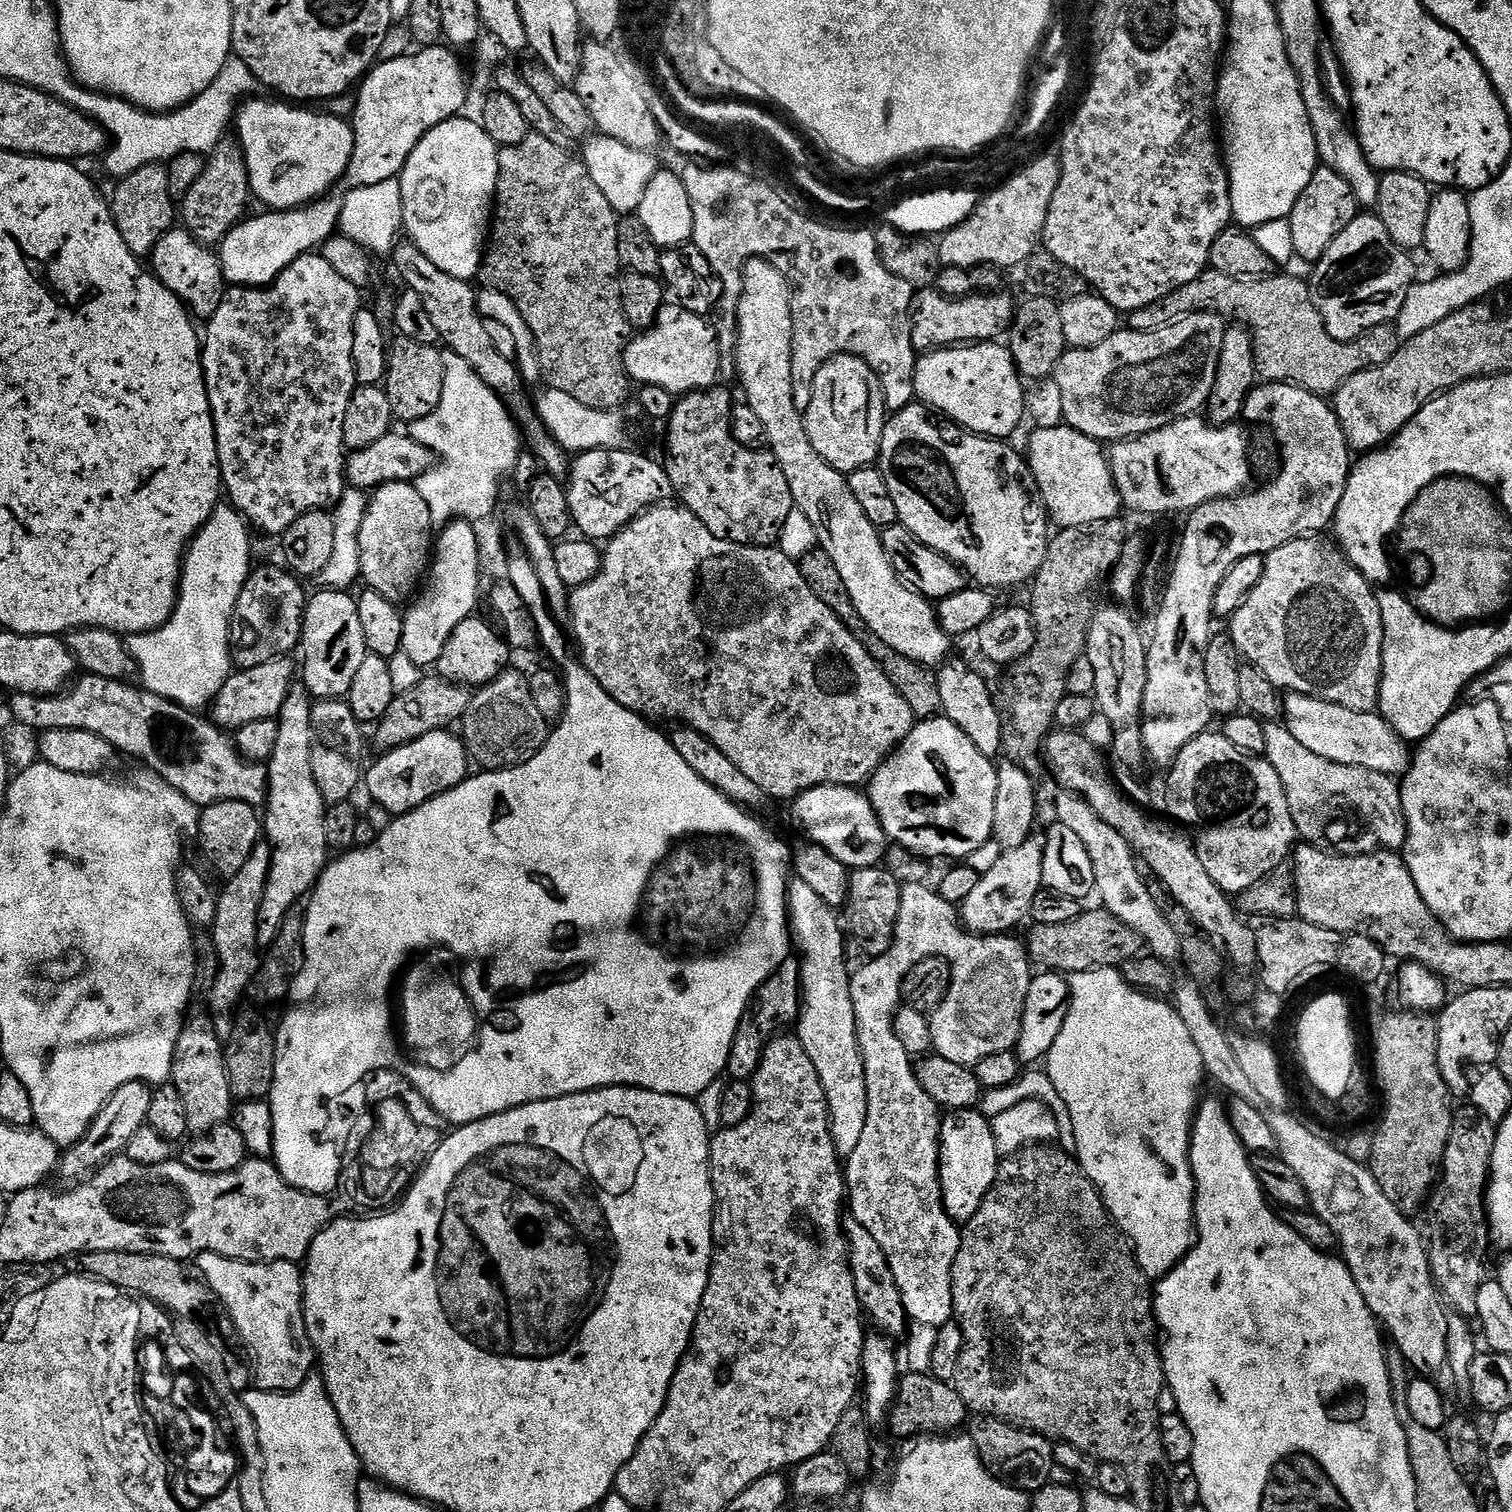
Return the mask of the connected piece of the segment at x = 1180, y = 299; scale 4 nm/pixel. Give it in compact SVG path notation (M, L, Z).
M1205 270L1198 278L1194 278L1194 282L1186 282L1186 286L1178 286L1178 290L1166 294L1166 298L1158 298L1158 302L1150 302L1150 306L1142 306L1138 310L1127 313L1127 327L1133 332L1153 332L1195 312L1215 312L1217 316L1223 316L1225 321L1235 322L1251 332L1256 375L1261 381L1274 384L1297 384L1298 387L1325 398L1336 393L1347 380L1354 378L1354 374L1367 368L1382 366L1390 362L1394 354L1398 354L1402 341L1392 324L1374 326L1357 340L1330 338L1322 314L1316 308L1316 301L1312 298L1311 287L1305 281L1303 284L1296 276L1276 275L1231 276Z

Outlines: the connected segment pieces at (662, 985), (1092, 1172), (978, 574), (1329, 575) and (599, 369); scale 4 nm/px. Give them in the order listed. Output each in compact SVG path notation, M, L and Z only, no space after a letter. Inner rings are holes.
M579 659L565 662L564 668L562 667L562 679L564 681L564 714L555 727L549 731L547 742L542 746L542 750L538 750L538 754L534 754L534 758L530 758L519 768L503 768L501 772L477 771L477 776L476 773L469 775L468 779L462 781L454 790L435 796L433 800L427 800L425 804L418 806L413 812L406 813L405 816L395 817L390 827L379 833L377 840L372 845L365 848L355 847L337 855L340 857L337 860L335 857L329 863L323 874L320 875L320 880L316 883L315 888L312 889L310 899L307 901L308 913L304 923L304 965L300 973L296 975L290 993L293 1001L295 999L312 1000L312 1004L300 1004L297 1008L290 1009L285 1014L280 1028L278 1024L274 1032L276 1037L276 1065L274 1066L272 1095L270 1097L272 1113L274 1114L273 1155L276 1169L280 1171L286 1182L290 1182L290 1186L310 1194L331 1197L339 1189L346 1158L355 1155L357 1152L358 1133L364 1124L368 1124L368 1120L364 1120L364 1116L368 1116L368 1104L392 1104L392 1096L396 1096L396 1092L404 1092L404 1088L412 1088L413 1086L416 1086L423 1094L423 1096L416 1096L416 1100L422 1100L424 1097L431 1098L432 1106L445 1112L450 1119L469 1120L472 1124L503 1112L509 1112L509 1110L518 1106L526 1106L539 1100L553 1100L563 1096L573 1096L579 1092L593 1092L595 1088L645 1088L658 1094L700 1098L700 1095L715 1082L716 1076L721 1075L723 1077L725 1075L728 1059L730 1058L730 1046L734 1042L738 1022L742 1022L744 1011L751 1004L753 994L759 990L762 982L769 980L775 972L781 971L789 963L788 955L793 955L794 952L792 929L788 923L790 848L788 852L787 846L776 837L775 830L767 828L756 817L756 814L753 814L744 805L736 804L726 794L714 790L714 786L710 786L710 782L702 782L702 778L698 778L698 774L694 774L694 770L690 770L690 766L686 766L686 758L682 758L682 754L678 754L678 750L674 750L671 739L665 733L663 736L656 729L659 727L655 723L649 722L643 716L639 716L637 712L631 712L626 706L614 702L614 698L610 698L610 694L606 694L606 690L602 690L602 686L594 678L594 674L590 674L590 670L585 668ZM434 972L456 972L454 990L452 992L440 992L440 987L447 986L449 981L444 978L434 978ZM414 982L429 983L426 991L424 991L424 1008L420 1012L416 1012L414 1016L410 1016L410 1010L408 1009L410 998L406 995L408 993L408 987L406 986L412 986ZM390 994L392 994L390 1010L394 1012L394 1019L392 1020L392 1029L394 1031L392 1036L388 1036L388 1032L384 1032L384 1036L380 1036L380 1040L397 1040L401 1037L401 1034L404 1034L404 1031L412 1032L404 1040L402 1058L407 1060L405 1064L388 1064L388 1052L380 1052L380 1040L376 1040L376 1032L372 1032L372 1040L370 1040L370 1020L374 1020L374 1010L384 1010L386 996L390 996ZM358 1038L360 1038L360 1060L364 1064L364 1068L360 1068L360 1070L356 1070L354 1062L350 1064L350 1056L354 1060L356 1040ZM346 1070L352 1076L356 1072L364 1072L364 1076L360 1076L360 1080L356 1080L356 1084L352 1084L352 1088L348 1088L348 1092L363 1093L363 1108L360 1108L360 1116L356 1116L356 1120L352 1120L352 1128L348 1128L344 1148L340 1148L340 1142L316 1142L318 1140L316 1136L326 1136L328 1138L328 1134L326 1134L328 1128L326 1126L332 1124L332 1118L330 1118L332 1110L328 1110L328 1104L332 1102L332 1096L338 1094L340 1088L344 1088Z
M1099 968L1089 972L1071 973L1072 1005L1066 1014L1066 1022L1062 1026L1062 1034L1054 1041L1054 1046L1046 1057L1046 1071L1050 1082L1054 1082L1060 1097L1066 1101L1070 1109L1070 1118L1074 1118L1074 1153L1083 1170L1095 1182L1096 1189L1104 1200L1104 1205L1112 1215L1117 1228L1128 1237L1136 1254L1140 1268L1150 1278L1159 1278L1170 1271L1176 1263L1184 1259L1185 1254L1194 1243L1194 1217L1196 1215L1196 1183L1192 1177L1190 1164L1190 1142L1192 1141L1192 1122L1196 1118L1198 1099L1196 1095L1200 1087L1206 1084L1206 1073L1202 1054L1198 1054L1198 1046L1194 1046L1194 1038L1190 1038L1190 1030L1186 1030L1186 1022L1177 1014L1175 1007L1168 1004L1167 999L1157 998L1146 991L1140 991L1128 984L1120 970L1115 968Z
M913 402L887 417L878 461L880 473L886 478L886 486L890 486L890 495L898 505L899 523L910 530L914 538L959 564L979 587L989 590L1016 588L1035 580L1050 539L1049 521L1032 520L1033 493L1028 493L1018 481L1004 473L1004 464L1016 456L1008 444L1011 443L1000 438L969 432L928 405Z
M1316 534L1300 536L1296 540L1291 540L1282 546L1278 546L1278 550L1269 552L1264 557L1262 579L1258 582L1258 586L1254 586L1254 590L1250 590L1246 602L1242 602L1242 606L1238 606L1238 610L1230 617L1230 624L1232 624L1230 635L1241 657L1247 663L1258 666L1258 670L1262 670L1262 674L1266 674L1266 678L1270 678L1270 682L1274 682L1274 686L1285 693L1301 692L1307 696L1317 696L1326 702L1334 702L1338 706L1346 706L1346 710L1375 712L1380 702L1382 646L1384 645L1382 610L1378 606L1376 590L1368 583L1367 578L1348 561L1348 557L1344 555L1343 551L1331 539L1329 539L1330 541L1320 539L1324 538Z
M529 134L525 140L518 142L514 146L506 146L499 149L498 158L498 182L496 183L496 194L494 197L494 219L490 224L490 243L487 245L482 261L482 276L491 287L502 290L506 298L518 306L522 318L526 318L526 326L536 339L536 350L540 358L540 366L543 375L548 376L548 384L551 387L562 390L562 394L570 394L570 398L578 398L582 406L592 407L594 411L615 412L623 409L623 404L627 402L628 395L634 392L633 381L628 378L628 371L624 365L624 351L630 339L630 325L620 297L620 281L622 279L622 265L620 263L618 244L622 231L620 225L621 217L606 202L606 194L598 190L594 178L590 178L588 167L584 165L583 159L576 160L571 155L569 149L556 146L549 139L540 135Z

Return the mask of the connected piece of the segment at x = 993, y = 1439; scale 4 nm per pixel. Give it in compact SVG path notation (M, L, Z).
M977 1415L971 1424L973 1433L971 1432L970 1439L976 1445L980 1460L1002 1483L1029 1494L1049 1484L1051 1468L1056 1466L1053 1441L1036 1432L1015 1428L1004 1420L995 1420L992 1416Z

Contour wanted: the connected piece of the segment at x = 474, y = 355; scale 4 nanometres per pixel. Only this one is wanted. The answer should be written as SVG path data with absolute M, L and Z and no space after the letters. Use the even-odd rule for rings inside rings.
M397 243L390 259L400 267L400 272L408 283L405 285L411 292L418 294L418 298L422 298L422 303L425 304L438 330L443 347L458 354L458 358L470 362L478 378L482 378L482 382L486 382L486 386L490 386L490 390L494 390L494 394L500 396L511 412L512 419L516 421L527 447L540 459L541 469L545 473L549 472L560 482L567 481L570 453L553 438L548 427L541 420L533 397L528 397L528 392L524 389L526 381L516 367L516 361L506 358L498 351L498 346L494 346L494 338L490 338L490 333L486 330L488 321L481 316L476 305L477 289L469 281L454 278L446 274L446 270L438 270L438 266L434 266L434 262L430 262L430 258L426 258L426 254L422 254L422 250L418 250L418 246L414 243Z

